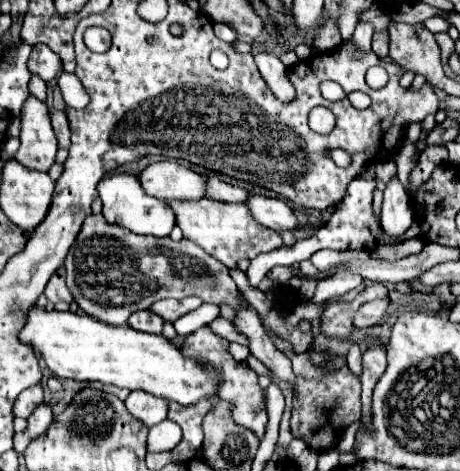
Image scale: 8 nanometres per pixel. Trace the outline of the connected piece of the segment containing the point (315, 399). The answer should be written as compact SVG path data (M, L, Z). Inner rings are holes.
M346 365L322 381L296 379L290 427L296 437L306 439L310 449L322 453L334 447L332 443L336 443L342 437L342 431L356 419L360 419L360 379L356 379Z

